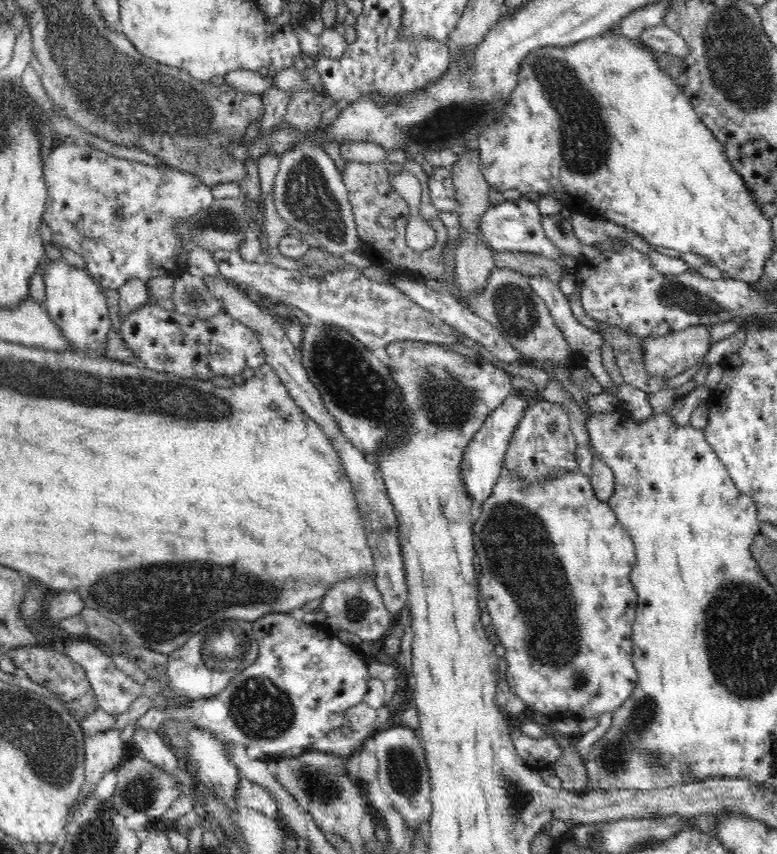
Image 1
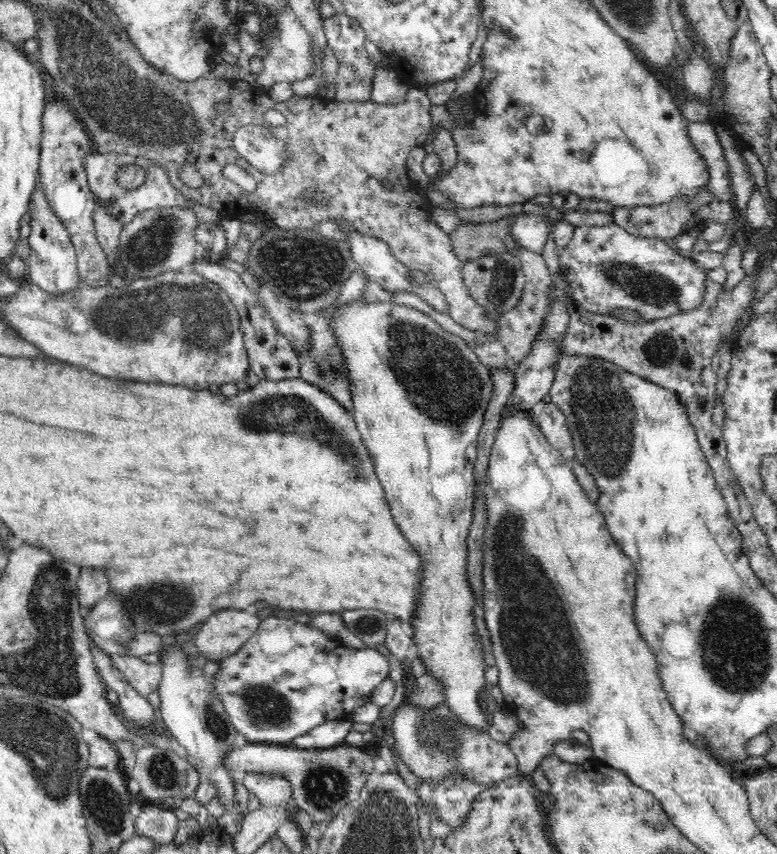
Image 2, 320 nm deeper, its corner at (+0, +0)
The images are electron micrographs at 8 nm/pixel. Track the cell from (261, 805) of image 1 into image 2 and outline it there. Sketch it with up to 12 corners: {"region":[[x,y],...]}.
{"region":[[247,772],[243,784],[261,805],[292,805],[282,775]]}

